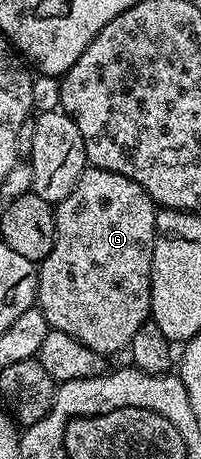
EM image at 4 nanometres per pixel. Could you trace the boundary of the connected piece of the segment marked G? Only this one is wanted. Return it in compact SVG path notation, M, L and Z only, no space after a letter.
M88 167L83 170L81 179L77 179L77 187L65 195L65 199L55 206L55 246L44 261L38 262L39 291L37 307L45 315L48 326L57 331L65 331L65 335L73 335L87 347L104 355L119 353L130 346L133 335L137 335L137 327L144 325L151 315L151 264L153 263L153 247L155 246L155 214L157 206L151 197L133 179L125 179L125 175L117 175L113 171L105 171Z

